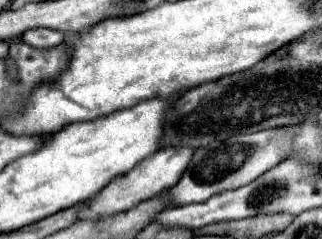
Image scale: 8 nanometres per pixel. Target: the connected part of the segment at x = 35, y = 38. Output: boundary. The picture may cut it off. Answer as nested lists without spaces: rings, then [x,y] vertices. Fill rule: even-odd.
[[[32,28],[32,30],[24,32],[22,40],[28,42],[30,46],[36,46],[36,48],[48,48],[48,46],[56,46],[56,44],[64,42],[64,36],[66,36],[66,32],[60,32],[60,30]]]

